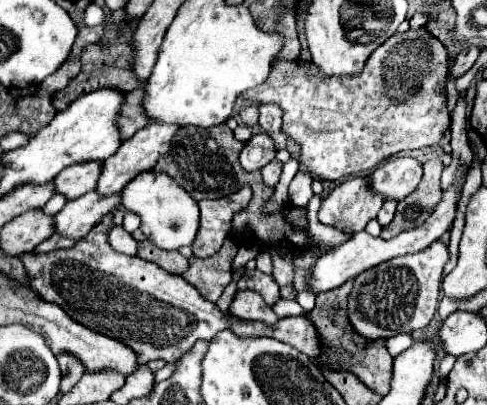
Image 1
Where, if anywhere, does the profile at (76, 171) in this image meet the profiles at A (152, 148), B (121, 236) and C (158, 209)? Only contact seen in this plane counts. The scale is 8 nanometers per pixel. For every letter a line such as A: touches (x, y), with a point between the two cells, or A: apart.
A: touches (100, 174)
B: apart
C: apart

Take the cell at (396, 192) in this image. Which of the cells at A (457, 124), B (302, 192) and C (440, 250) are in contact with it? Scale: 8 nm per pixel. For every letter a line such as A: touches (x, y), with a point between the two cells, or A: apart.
A: apart
B: apart
C: apart

